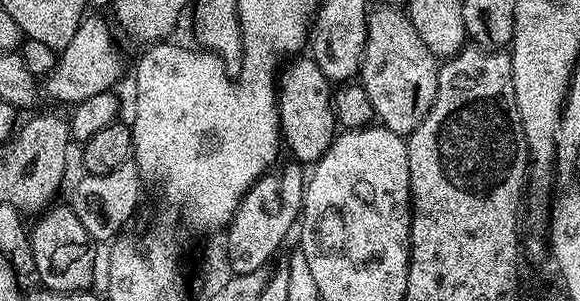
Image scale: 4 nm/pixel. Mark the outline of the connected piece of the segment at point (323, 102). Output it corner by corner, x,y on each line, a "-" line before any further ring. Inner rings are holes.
301,55
290,61
293,62
290,65
288,62
280,74
277,90
277,110
281,116
283,145
298,157
294,157
298,162
316,163
330,149
334,137
339,133
337,116
333,114
331,83
325,78
323,71
319,71
312,56

